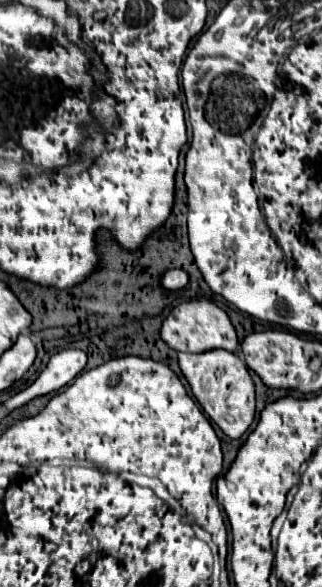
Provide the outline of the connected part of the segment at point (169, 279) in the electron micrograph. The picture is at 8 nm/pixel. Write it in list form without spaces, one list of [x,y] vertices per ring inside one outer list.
[[[167,270],[161,278],[161,286],[165,290],[179,290],[189,282],[189,276],[183,270]]]

